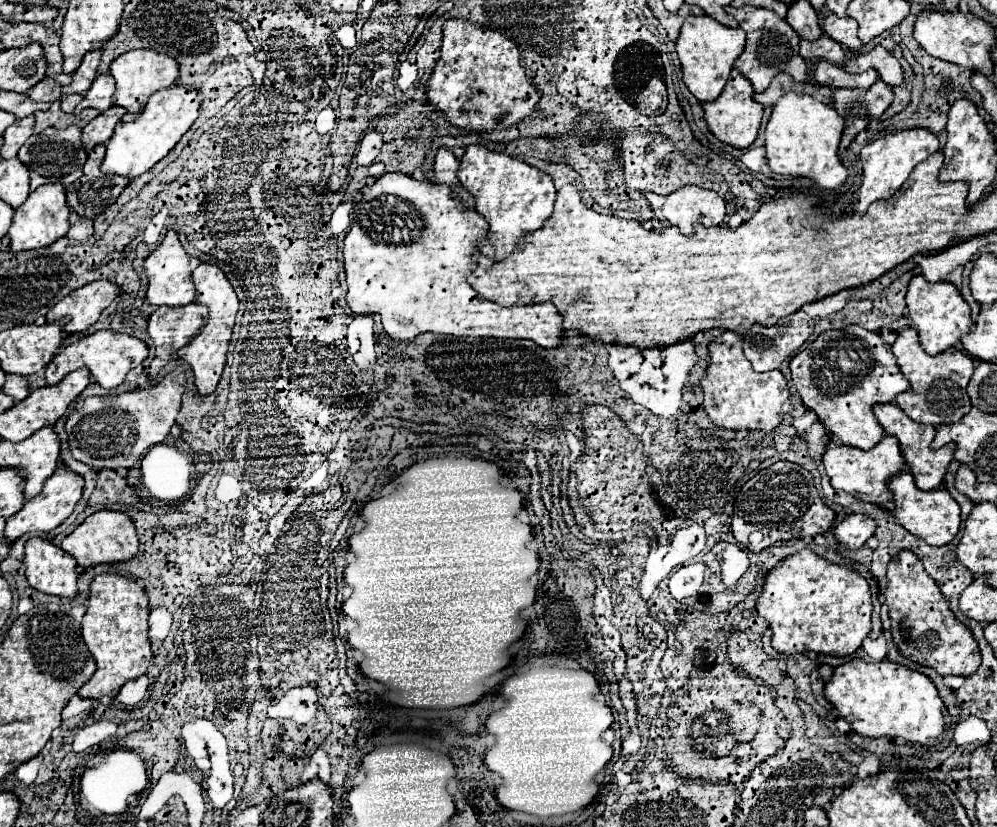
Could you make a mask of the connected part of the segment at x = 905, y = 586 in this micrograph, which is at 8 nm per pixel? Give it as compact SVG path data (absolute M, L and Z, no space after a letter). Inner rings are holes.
M901 550L889 562L887 582L885 600L889 604L891 634L903 656L919 666L935 668L943 676L969 676L981 666L981 652L971 630L953 616L935 580L931 580L921 560L911 550ZM901 624L909 626L909 636L903 636Z

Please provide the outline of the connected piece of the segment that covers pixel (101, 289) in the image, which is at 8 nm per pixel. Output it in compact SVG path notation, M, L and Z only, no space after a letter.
M109 280L91 282L83 288L73 290L67 298L59 300L49 312L47 322L63 322L63 332L85 332L99 320L99 314L111 304L111 300L119 294L119 288Z

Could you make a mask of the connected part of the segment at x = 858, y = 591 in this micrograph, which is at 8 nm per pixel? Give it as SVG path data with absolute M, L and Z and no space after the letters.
M801 550L781 560L775 568L769 570L763 584L763 592L757 598L757 612L769 622L769 628L773 632L771 644L781 654L817 652L829 656L849 656L861 646L861 642L871 632L871 586L855 570L831 564L811 550Z

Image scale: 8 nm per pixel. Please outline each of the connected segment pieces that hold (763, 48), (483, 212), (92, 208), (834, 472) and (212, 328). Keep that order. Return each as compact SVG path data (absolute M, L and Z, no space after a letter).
M727 6L725 12L731 14L739 22L739 26L745 30L745 34L747 34L745 50L735 60L735 68L739 72L743 72L751 80L755 92L767 90L771 80L777 74L781 74L781 72L793 76L795 82L805 82L807 80L807 64L799 56L799 50L797 50L799 48L799 36L797 36L797 32L783 18L779 18L771 10L755 8L755 6L743 6L743 8Z
M471 144L461 160L457 176L461 186L475 198L475 210L489 224L489 242L481 246L481 252L495 262L513 254L521 238L539 230L545 220L551 218L557 196L553 178L523 160Z
M105 146L93 148L83 166L83 176L67 188L69 208L83 218L95 218L105 212L129 184L123 176L107 176L99 170L103 156Z
M885 436L875 448L867 452L853 448L853 446L829 442L823 454L823 464L831 478L833 488L843 490L863 502L871 502L879 506L887 506L893 500L893 492L889 490L889 480L905 468L905 460L903 460L903 454L901 454L901 448L895 436Z
M211 264L197 266L193 270L193 284L195 284L195 290L197 290L195 302L209 308L209 322L203 328L201 336L193 338L191 344L187 344L179 350L179 358L191 364L193 376L195 376L195 386L199 390L199 394L211 394L215 390L215 386L221 378L223 366L225 366L225 354L227 354L227 346L229 346L229 340L231 340L231 330L233 330L233 324L235 324L239 300L235 296L233 286L227 280L227 276L217 266L211 266Z

